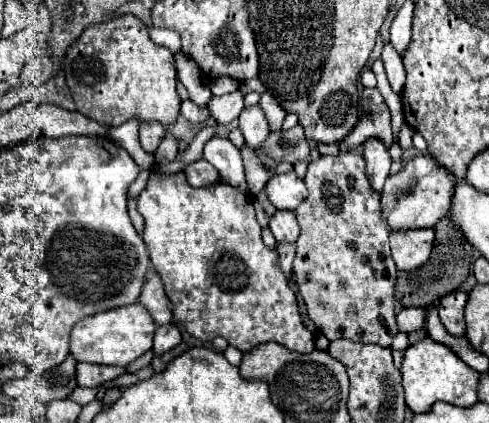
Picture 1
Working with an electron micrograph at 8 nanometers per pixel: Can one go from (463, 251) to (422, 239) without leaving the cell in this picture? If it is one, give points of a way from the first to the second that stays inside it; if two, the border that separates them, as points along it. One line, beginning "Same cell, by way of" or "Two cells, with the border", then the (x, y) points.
Two cells, with the border (398, 271), (411, 271), (420, 268), (423, 264), (426, 264), (429, 261), (434, 246), (434, 228)

